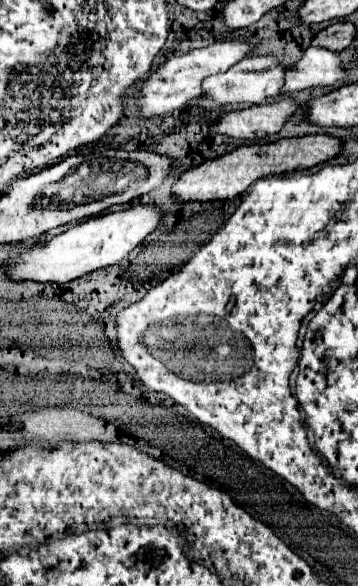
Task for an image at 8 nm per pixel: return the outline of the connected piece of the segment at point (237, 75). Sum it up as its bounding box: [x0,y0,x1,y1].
[203,55,285,105]

